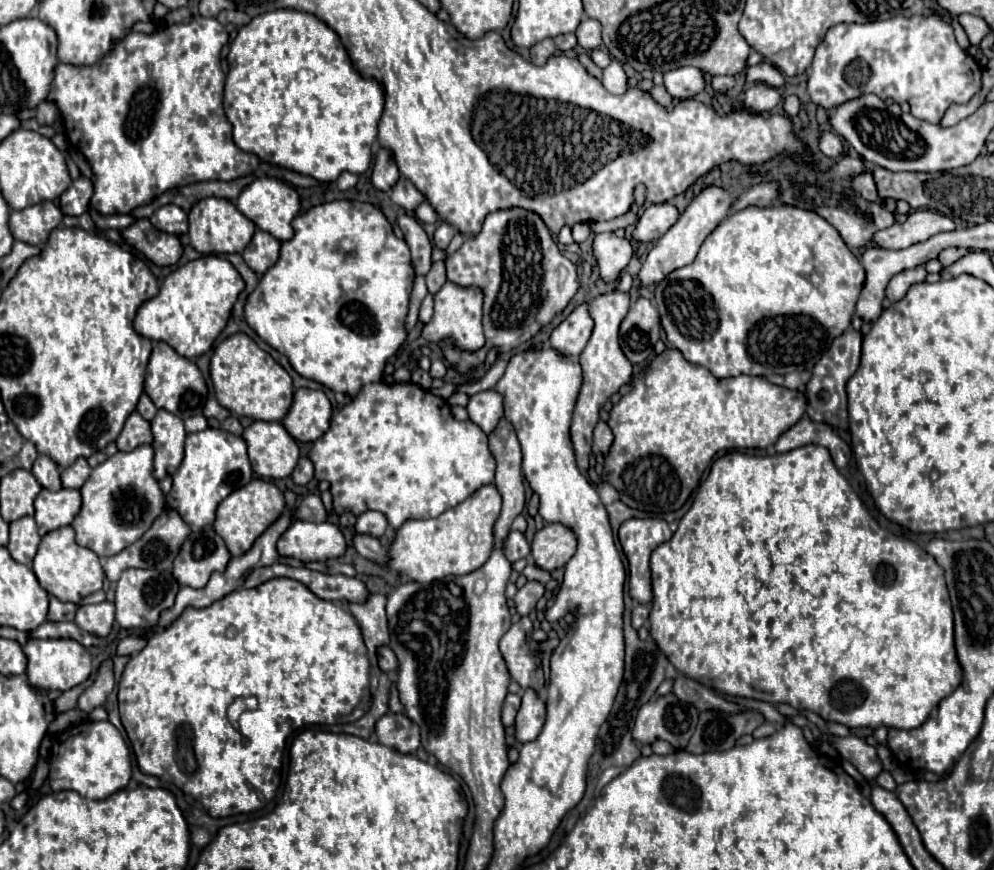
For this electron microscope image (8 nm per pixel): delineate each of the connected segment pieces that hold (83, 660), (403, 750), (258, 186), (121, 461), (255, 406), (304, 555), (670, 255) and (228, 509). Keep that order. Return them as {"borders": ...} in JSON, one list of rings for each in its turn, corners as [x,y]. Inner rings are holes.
{"borders":[[[[30,638],[24,646],[28,658],[28,682],[40,690],[70,690],[86,682],[92,674],[92,658],[86,648],[74,640],[38,640]]],[[[388,712],[376,722],[376,738],[380,744],[400,754],[416,754],[420,748],[420,730],[406,714]]],[[[268,176],[256,178],[250,186],[246,186],[246,190],[242,190],[242,194],[238,196],[236,206],[260,230],[272,234],[280,242],[286,242],[286,240],[290,240],[294,236],[292,220],[300,214],[300,198],[298,198],[296,190],[292,186],[288,186],[288,184],[284,184],[282,180],[274,180],[274,178],[268,178]]],[[[138,446],[132,452],[116,452],[106,462],[98,464],[82,492],[82,510],[72,522],[76,544],[94,550],[100,558],[108,558],[136,542],[164,510],[164,494],[158,480],[152,476],[152,446]]],[[[242,332],[226,338],[216,346],[210,362],[210,378],[218,402],[226,410],[236,412],[238,416],[280,422],[294,402],[294,386],[290,374],[268,352],[264,352],[252,338],[248,338]]],[[[296,520],[278,540],[278,554],[286,556],[286,558],[296,558],[302,562],[324,562],[330,558],[340,558],[346,552],[346,540],[344,534],[340,532],[340,528],[332,522],[304,522],[304,520]]],[[[710,186],[710,188],[704,188],[694,200],[692,204],[686,208],[686,212],[680,216],[680,220],[654,244],[654,248],[648,252],[646,256],[646,262],[642,264],[642,270],[638,272],[638,280],[640,280],[640,286],[652,286],[652,284],[658,284],[662,282],[670,272],[682,268],[682,266],[688,266],[694,262],[702,242],[708,238],[708,234],[730,214],[730,204],[732,204],[732,198],[728,196],[726,190],[722,188],[716,188],[716,186]]],[[[254,478],[250,484],[234,490],[228,498],[220,502],[214,530],[222,540],[226,534],[226,548],[232,556],[242,556],[252,548],[256,538],[262,536],[268,530],[268,526],[272,526],[282,514],[284,514],[284,494],[272,482]]]]}

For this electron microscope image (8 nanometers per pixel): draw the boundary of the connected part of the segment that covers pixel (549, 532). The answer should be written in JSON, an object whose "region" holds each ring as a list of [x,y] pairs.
{"region":[[[546,524],[536,532],[532,542],[532,556],[536,566],[544,570],[562,568],[576,552],[578,538],[570,526],[564,524]]]}

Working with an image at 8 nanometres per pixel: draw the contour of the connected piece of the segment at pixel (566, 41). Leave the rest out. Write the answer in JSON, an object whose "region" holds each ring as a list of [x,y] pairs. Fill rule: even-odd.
{"region":[[[562,34],[562,36],[556,36],[554,38],[558,50],[562,52],[568,52],[568,50],[574,50],[576,48],[576,36],[574,34]]]}

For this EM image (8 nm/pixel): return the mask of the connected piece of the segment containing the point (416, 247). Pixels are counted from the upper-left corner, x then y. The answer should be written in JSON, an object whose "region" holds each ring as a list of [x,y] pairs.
{"region":[[[400,212],[396,218],[400,230],[404,232],[404,240],[412,250],[412,264],[418,276],[426,276],[430,270],[430,256],[432,256],[432,246],[430,240],[426,236],[426,232],[422,230],[422,226],[416,222],[416,218]]]}

